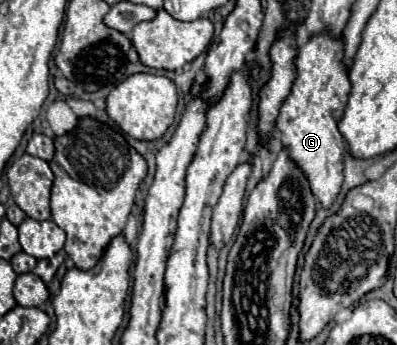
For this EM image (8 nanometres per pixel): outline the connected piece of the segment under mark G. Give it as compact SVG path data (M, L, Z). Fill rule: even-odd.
M313 36L299 48L297 54L297 78L291 94L281 106L277 128L281 132L283 148L289 152L289 160L301 168L309 180L309 188L321 208L331 208L341 184L343 184L343 156L347 152L345 138L339 132L339 120L343 116L347 96L351 90L349 74L341 62L341 40L329 36Z

